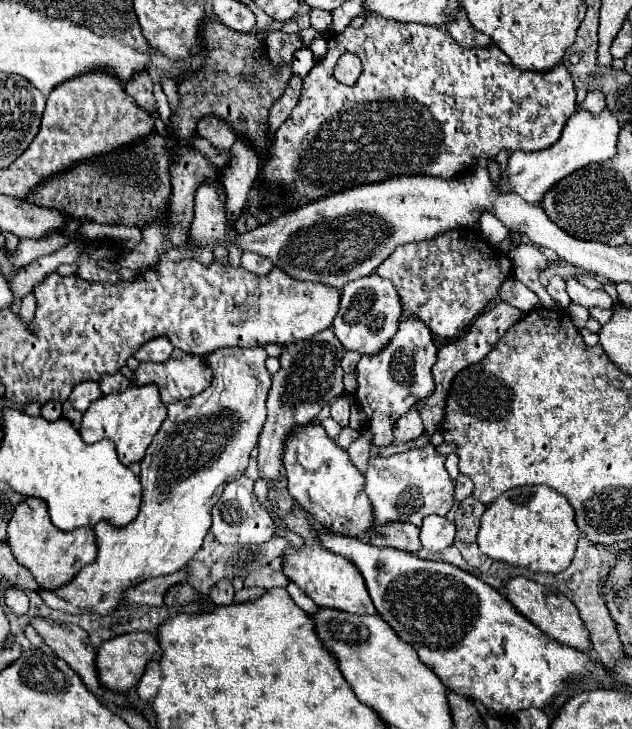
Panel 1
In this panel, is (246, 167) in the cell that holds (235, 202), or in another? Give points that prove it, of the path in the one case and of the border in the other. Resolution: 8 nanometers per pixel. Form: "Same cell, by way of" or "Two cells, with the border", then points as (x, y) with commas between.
Same cell, by way of (244, 184)

